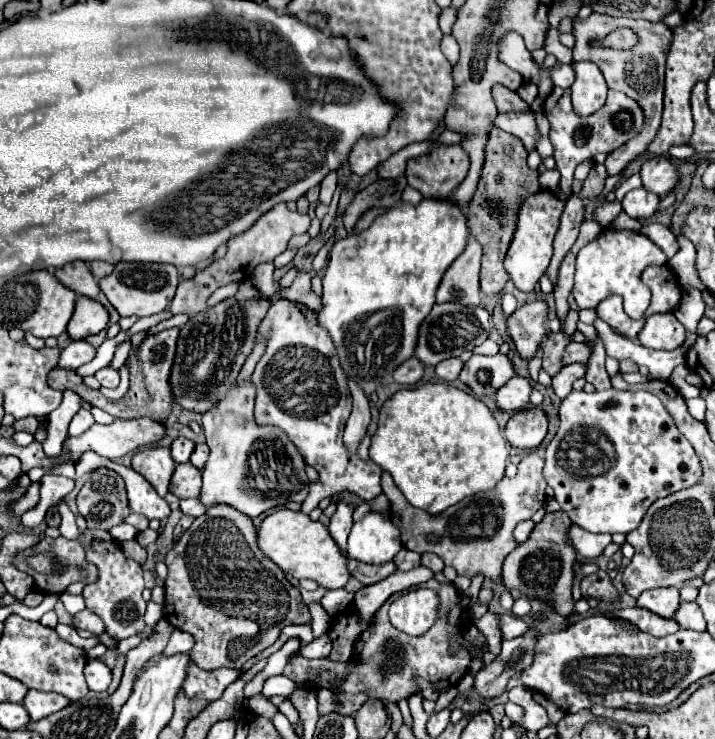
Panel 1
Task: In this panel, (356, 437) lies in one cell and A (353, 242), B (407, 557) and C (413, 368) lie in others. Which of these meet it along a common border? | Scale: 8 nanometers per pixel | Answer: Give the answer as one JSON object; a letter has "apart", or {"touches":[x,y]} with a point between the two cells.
{"A":{"touches":[355,381]},"B":"apart","C":"apart"}

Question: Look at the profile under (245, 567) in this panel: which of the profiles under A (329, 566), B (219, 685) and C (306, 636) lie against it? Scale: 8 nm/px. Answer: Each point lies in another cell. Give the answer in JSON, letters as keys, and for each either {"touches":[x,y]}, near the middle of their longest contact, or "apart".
{"A":{"touches":[267,555]},"B":{"touches":[215,669]},"C":{"touches":[294,624]}}

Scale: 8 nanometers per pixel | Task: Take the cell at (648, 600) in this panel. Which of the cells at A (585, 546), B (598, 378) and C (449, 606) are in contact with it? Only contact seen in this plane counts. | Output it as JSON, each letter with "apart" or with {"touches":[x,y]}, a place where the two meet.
{"A":"apart","B":"apart","C":"apart"}

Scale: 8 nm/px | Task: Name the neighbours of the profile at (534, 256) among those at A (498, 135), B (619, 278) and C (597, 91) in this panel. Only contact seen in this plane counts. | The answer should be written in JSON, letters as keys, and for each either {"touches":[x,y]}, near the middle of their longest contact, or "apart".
{"A":{"touches":[514,231]},"B":"apart","C":"apart"}

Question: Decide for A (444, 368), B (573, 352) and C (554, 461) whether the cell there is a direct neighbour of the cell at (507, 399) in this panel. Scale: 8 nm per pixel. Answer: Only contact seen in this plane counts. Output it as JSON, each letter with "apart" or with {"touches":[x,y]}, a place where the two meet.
{"A":"apart","B":"apart","C":"apart"}

